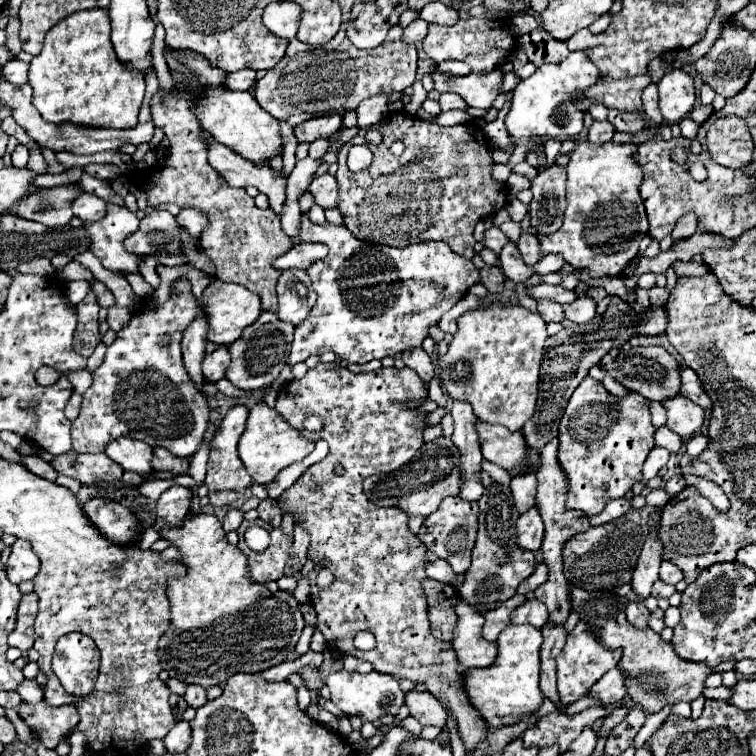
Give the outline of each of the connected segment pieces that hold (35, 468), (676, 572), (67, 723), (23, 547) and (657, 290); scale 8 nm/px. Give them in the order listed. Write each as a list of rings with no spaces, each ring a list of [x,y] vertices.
[[[22,455],[22,457],[24,457],[24,467],[26,467],[28,471],[32,471],[34,475],[44,477],[44,479],[48,479],[48,481],[54,481],[54,479],[58,477],[58,473],[56,473],[44,459],[40,459],[38,455]]]
[[[662,561],[662,565],[660,565],[660,579],[666,581],[666,583],[676,585],[678,581],[682,581],[682,571],[676,565],[672,565],[670,561]]]
[[[44,701],[38,705],[26,705],[22,703],[18,709],[18,715],[28,723],[30,729],[36,729],[42,737],[42,743],[48,749],[54,749],[60,743],[60,737],[74,729],[78,723],[78,711],[76,705],[62,705],[62,707],[50,707]]]
[[[18,539],[10,549],[12,551],[10,551],[10,557],[6,563],[8,579],[12,583],[22,583],[22,581],[34,579],[34,575],[40,571],[40,559],[32,551],[32,547],[26,541]]]
[[[650,287],[648,289],[648,297],[650,297],[650,303],[652,305],[666,305],[666,299],[668,299],[668,289],[666,287]]]

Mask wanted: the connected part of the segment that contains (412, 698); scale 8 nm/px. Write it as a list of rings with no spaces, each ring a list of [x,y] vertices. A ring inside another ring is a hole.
[[[410,691],[406,693],[406,705],[410,707],[410,715],[414,719],[418,719],[422,725],[434,725],[434,727],[446,727],[446,719],[448,719],[448,711],[440,705],[440,701],[424,691]]]

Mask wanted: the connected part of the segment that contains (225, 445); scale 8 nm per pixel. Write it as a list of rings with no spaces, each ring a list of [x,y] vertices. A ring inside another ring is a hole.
[[[244,405],[232,407],[226,413],[224,421],[220,423],[220,429],[212,441],[210,457],[208,457],[208,473],[204,479],[204,485],[208,487],[208,499],[212,505],[220,505],[220,507],[230,505],[232,501],[240,499],[244,495],[244,491],[252,485],[252,477],[248,477],[248,471],[240,463],[240,457],[236,451],[236,443],[238,443],[240,435],[244,433],[244,427],[246,427],[246,417],[248,417],[248,409]]]

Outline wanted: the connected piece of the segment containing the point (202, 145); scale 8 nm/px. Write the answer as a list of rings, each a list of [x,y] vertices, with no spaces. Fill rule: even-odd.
[[[170,47],[168,53],[190,69],[190,75],[186,79],[172,85],[172,93],[162,95],[162,91],[158,89],[150,101],[152,123],[162,129],[166,133],[166,139],[170,141],[168,157],[160,169],[152,167],[146,171],[134,171],[132,181],[146,191],[150,207],[176,203],[178,207],[198,207],[206,211],[210,223],[200,237],[200,245],[216,265],[216,277],[220,281],[238,283],[254,293],[260,293],[262,311],[276,311],[276,283],[282,273],[274,269],[272,261],[292,247],[292,239],[282,231],[280,215],[276,215],[270,207],[258,209],[254,205],[254,199],[244,189],[230,187],[224,177],[220,177],[220,173],[216,173],[212,165],[208,165],[208,145],[204,141],[204,129],[196,117],[196,103],[204,95],[204,89],[226,87],[226,73],[224,69],[216,69],[212,61],[196,53],[180,53],[172,51]]]

